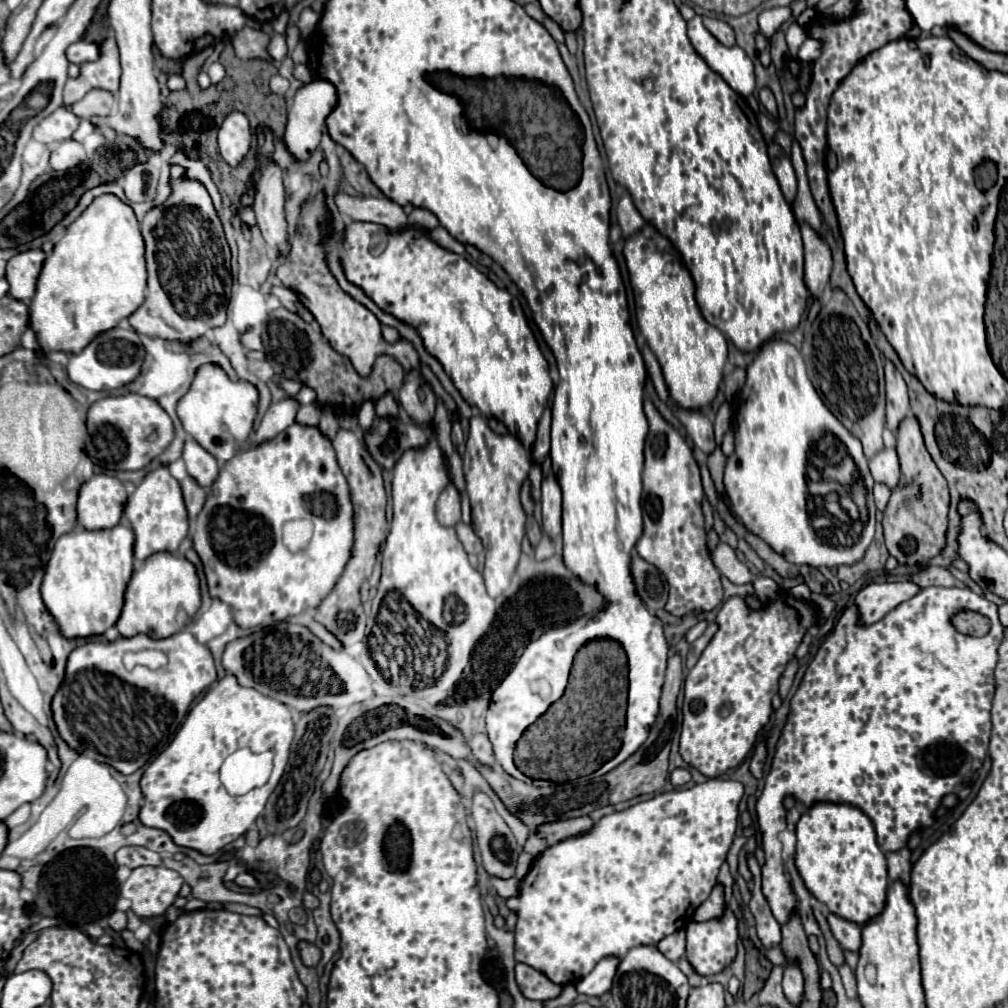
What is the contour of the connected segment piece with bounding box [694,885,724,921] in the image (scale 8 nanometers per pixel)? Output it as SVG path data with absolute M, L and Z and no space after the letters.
M716 885L714 891L710 893L710 897L696 909L694 913L694 921L706 921L710 917L720 917L724 909L724 901L722 901L722 887Z

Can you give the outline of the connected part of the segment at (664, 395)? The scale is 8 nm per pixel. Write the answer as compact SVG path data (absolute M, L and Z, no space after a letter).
M646 345L642 347L642 355L644 355L646 371L648 371L654 387L656 387L656 393L660 395L662 401L666 401L666 399L668 399L668 389L666 389L666 383L664 383L664 379L662 379L662 369L660 369L660 365L658 365L658 359L654 357L654 353L652 353Z

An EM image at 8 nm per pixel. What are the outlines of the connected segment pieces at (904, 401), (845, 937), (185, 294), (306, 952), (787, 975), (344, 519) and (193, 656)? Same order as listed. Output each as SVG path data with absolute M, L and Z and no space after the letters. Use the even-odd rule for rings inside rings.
M886 361L886 427L896 435L898 425L910 413L908 389L898 369Z
M834 913L828 915L828 923L830 923L830 929L832 929L834 937L838 939L838 943L844 949L852 949L852 951L860 949L860 931L862 931L860 925L852 923L844 917L838 917Z
M180 167L172 169L172 179L172 195L162 207L148 211L140 223L146 243L148 291L146 301L128 321L140 335L176 339L188 345L226 321L228 283L232 283L230 249L204 185L182 179Z
M298 941L298 953L306 967L316 967L322 957L322 951L314 943L308 943L308 941Z
M790 965L786 971L784 971L784 983L782 983L782 989L784 989L784 995L786 999L798 1007L804 999L804 977L798 969L798 965Z
M294 423L288 429L284 429L274 441L268 441L266 445L258 445L256 449L246 449L246 451L238 453L236 457L232 457L226 463L226 467L220 471L218 479L214 481L214 485L208 493L208 499L206 499L206 505L204 505L202 513L196 519L196 533L194 533L192 539L194 539L194 549L196 549L196 553L202 561L202 567L204 567L204 575L206 575L206 581L208 581L210 595L232 607L232 615L234 615L234 621L236 621L238 627L242 627L242 629L262 629L272 627L274 623L280 623L280 621L290 621L290 619L291 623L294 623L292 617L306 615L306 610L311 609L313 611L314 607L320 605L320 601L330 593L336 579L340 577L346 561L350 559L350 537L352 537L352 533L354 533L354 525L352 525L350 491L348 491L346 477L338 469L338 461L336 461L332 443L326 437L322 437L322 433L318 433L316 427L304 427L304 425ZM290 519L310 519L314 523L314 539L300 553L290 553L286 547L282 547L282 525Z
M188 631L174 633L166 639L154 639L150 635L134 635L134 637L120 637L112 643L86 643L82 647L76 647L68 655L66 675L52 699L52 717L56 723L56 729L60 737L80 755L90 757L98 763L106 763L114 767L122 775L132 775L140 767L152 763L174 739L176 731L184 723L184 717L190 709L190 703L216 681L216 667L212 653L206 645L198 643L194 635ZM148 643L156 643L158 649L162 649L168 655L168 665L160 667L156 671L148 667L134 667L132 671L126 671L122 665L122 655L126 651L140 651L148 649ZM88 691L96 691L96 699L88 697Z

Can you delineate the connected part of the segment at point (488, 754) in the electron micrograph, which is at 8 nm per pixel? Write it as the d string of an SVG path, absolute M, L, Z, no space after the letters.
M478 733L472 737L470 743L472 749L472 757L480 763L480 765L494 765L494 753L492 753L492 745L488 741L488 737L484 733Z

